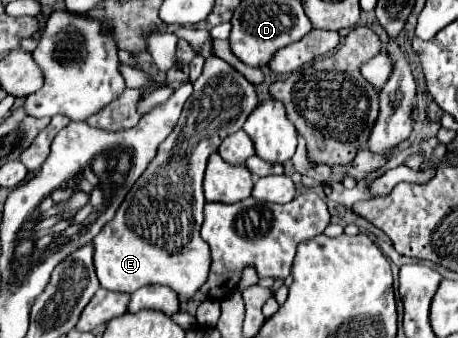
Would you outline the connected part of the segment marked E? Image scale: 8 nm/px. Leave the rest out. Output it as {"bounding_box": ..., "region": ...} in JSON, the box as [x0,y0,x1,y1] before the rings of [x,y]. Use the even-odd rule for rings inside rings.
{"bounding_box":[93,57,259,297],"region":[[[209,57],[205,61],[203,73],[197,81],[193,81],[193,95],[187,99],[183,113],[171,131],[171,135],[159,145],[155,161],[149,163],[147,171],[135,181],[125,201],[117,209],[115,217],[101,229],[101,233],[93,239],[95,243],[95,269],[103,289],[133,293],[143,285],[167,285],[177,291],[179,297],[193,297],[201,285],[207,281],[211,255],[209,245],[201,239],[199,229],[203,223],[203,173],[211,153],[217,151],[221,141],[239,131],[249,117],[249,113],[257,107],[259,99],[255,93],[255,85],[249,83],[239,71],[227,65],[223,59]]]}

